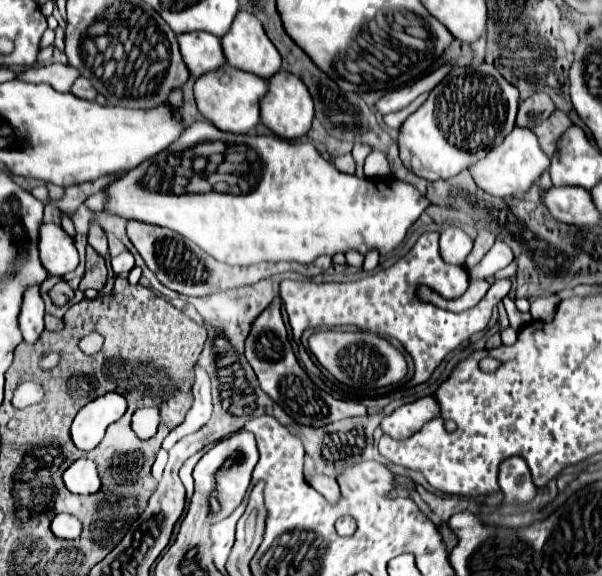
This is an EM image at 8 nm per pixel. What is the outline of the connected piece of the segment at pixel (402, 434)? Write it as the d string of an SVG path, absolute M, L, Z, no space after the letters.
M423 397L387 415L381 421L381 429L385 435L393 437L395 441L401 441L417 433L417 429L421 429L421 425L435 415L437 415L437 401L433 401L433 397Z

